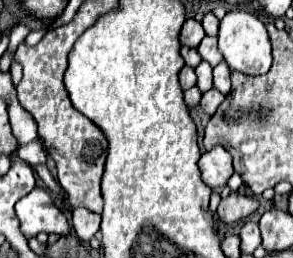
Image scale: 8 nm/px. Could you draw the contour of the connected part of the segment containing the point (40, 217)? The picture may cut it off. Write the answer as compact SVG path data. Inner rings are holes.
M34 188L16 204L16 216L20 220L20 232L30 240L40 232L68 234L66 216L54 206L50 194L44 188Z

